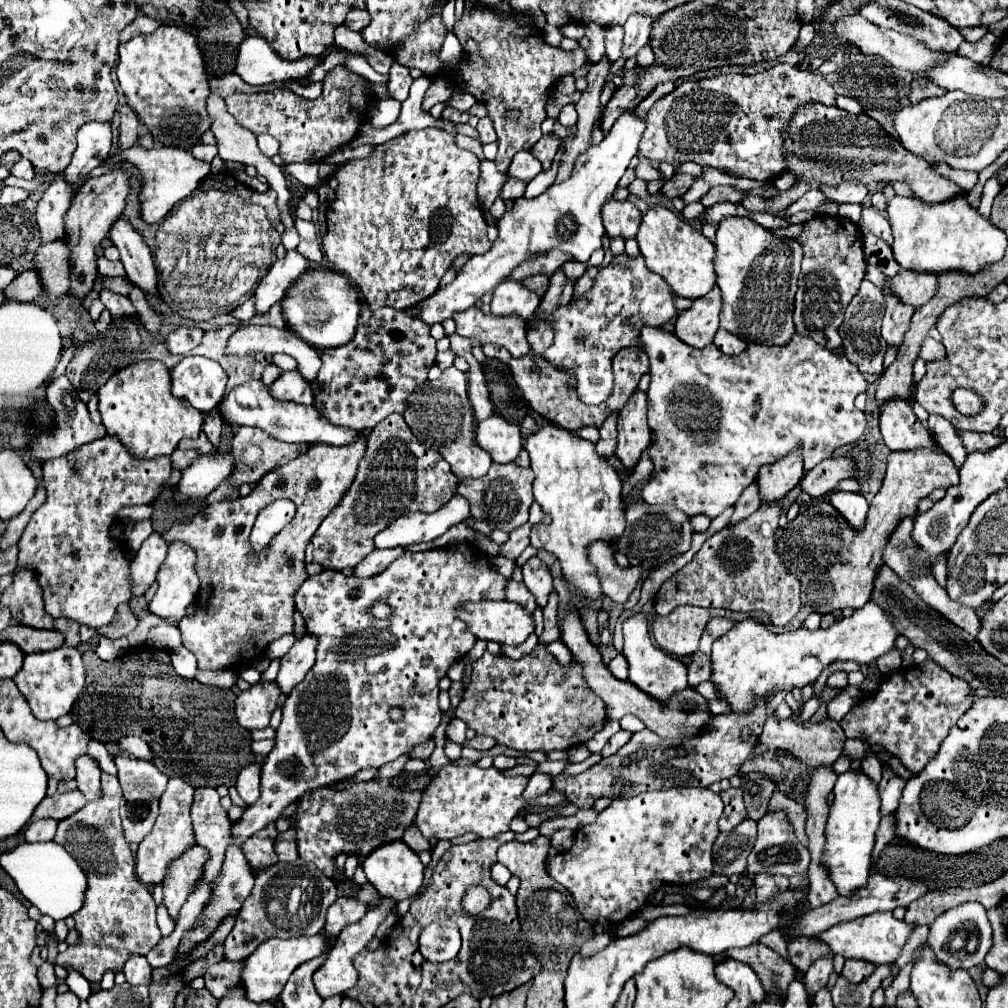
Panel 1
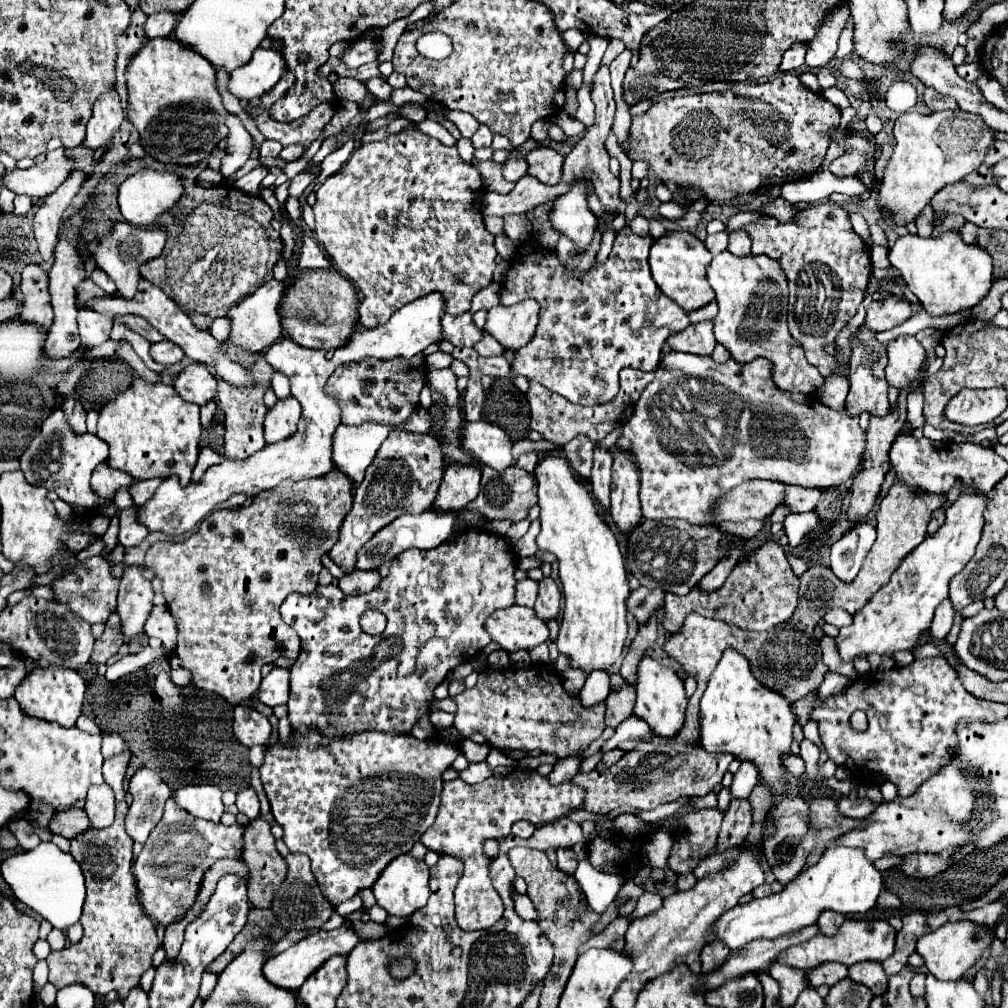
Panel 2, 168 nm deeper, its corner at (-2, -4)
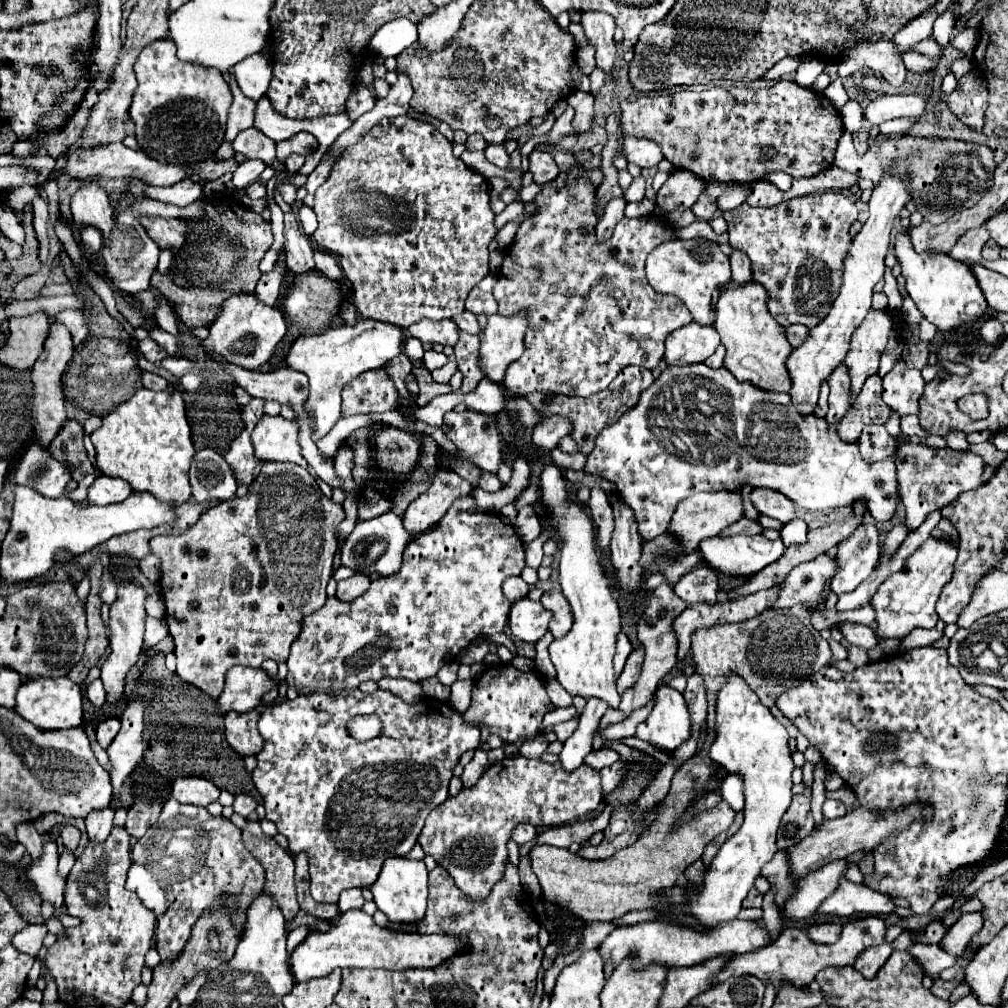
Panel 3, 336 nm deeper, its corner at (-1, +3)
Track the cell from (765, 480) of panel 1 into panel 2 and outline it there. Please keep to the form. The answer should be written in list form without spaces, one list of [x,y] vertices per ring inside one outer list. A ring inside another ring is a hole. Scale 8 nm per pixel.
[[[752,480],[730,490],[718,504],[716,520],[718,524],[724,520],[742,522],[742,520],[764,520],[768,518],[776,506],[782,504],[786,488],[782,482],[768,480]]]

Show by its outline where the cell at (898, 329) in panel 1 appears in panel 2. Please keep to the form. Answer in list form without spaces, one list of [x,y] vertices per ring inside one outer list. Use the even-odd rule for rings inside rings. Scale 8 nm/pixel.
[[[898,336],[888,342],[886,380],[890,386],[902,390],[908,388],[922,374],[924,348],[914,336]]]

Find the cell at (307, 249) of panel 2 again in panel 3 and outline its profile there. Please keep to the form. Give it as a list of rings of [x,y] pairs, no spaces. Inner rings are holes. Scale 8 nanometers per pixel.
[[[315,251],[315,263],[317,263],[317,269],[331,277],[335,283],[343,283],[343,271],[337,263],[337,259],[331,255],[331,253],[325,253],[325,251]]]

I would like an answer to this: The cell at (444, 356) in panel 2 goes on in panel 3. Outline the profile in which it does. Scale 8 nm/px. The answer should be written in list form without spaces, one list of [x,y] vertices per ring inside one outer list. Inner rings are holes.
[[[425,351],[425,357],[423,357],[423,363],[429,371],[437,369],[437,367],[443,367],[447,363],[447,357],[443,353],[435,353],[435,351]]]

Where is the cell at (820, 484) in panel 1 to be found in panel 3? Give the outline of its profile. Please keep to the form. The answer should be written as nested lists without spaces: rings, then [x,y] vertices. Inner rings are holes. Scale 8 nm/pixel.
[[[753,487],[751,493],[749,493],[749,499],[761,515],[767,515],[767,517],[777,519],[781,523],[795,519],[795,503],[791,503],[791,499],[787,499],[779,491]]]

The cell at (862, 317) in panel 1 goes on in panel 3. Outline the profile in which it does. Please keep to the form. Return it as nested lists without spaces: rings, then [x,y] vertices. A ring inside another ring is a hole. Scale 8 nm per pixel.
[[[873,375],[865,381],[861,393],[855,399],[855,405],[839,423],[839,439],[845,443],[857,443],[865,425],[885,425],[889,415],[891,409],[881,399],[881,377]]]

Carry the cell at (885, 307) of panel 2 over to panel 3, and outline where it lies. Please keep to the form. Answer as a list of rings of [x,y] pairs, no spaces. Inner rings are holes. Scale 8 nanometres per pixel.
[[[871,309],[867,313],[867,319],[863,319],[859,329],[853,333],[847,359],[843,361],[851,377],[851,403],[849,405],[853,405],[865,379],[877,373],[879,359],[885,351],[891,329],[893,329],[893,323],[891,319],[887,319],[887,313],[883,309]]]

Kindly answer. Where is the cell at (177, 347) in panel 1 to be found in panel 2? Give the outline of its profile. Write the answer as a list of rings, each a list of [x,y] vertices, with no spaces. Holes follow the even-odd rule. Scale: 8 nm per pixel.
[[[162,340],[158,344],[152,344],[150,348],[150,354],[154,358],[154,362],[160,362],[160,364],[176,364],[184,358],[184,352],[180,350],[180,346],[176,346],[174,342],[168,342],[168,340]]]

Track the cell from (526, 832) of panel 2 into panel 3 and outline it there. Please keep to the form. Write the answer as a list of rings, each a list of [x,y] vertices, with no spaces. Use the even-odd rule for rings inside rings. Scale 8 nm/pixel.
[[[523,823],[523,825],[517,825],[517,827],[515,827],[515,831],[513,831],[513,841],[515,841],[519,847],[523,847],[523,845],[527,845],[529,841],[533,841],[535,835],[537,835],[537,829],[531,827],[529,823]]]

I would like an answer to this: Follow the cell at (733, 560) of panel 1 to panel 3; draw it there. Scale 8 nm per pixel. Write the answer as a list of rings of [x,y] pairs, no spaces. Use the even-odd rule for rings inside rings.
[[[771,587],[767,591],[759,591],[755,595],[747,595],[747,597],[739,597],[737,601],[725,601],[725,603],[715,603],[715,605],[707,605],[707,603],[695,603],[691,605],[689,609],[685,609],[677,619],[675,619],[675,633],[679,637],[679,653],[677,653],[677,659],[679,659],[679,665],[681,665],[681,675],[685,677],[691,677],[693,675],[693,667],[685,661],[687,659],[687,653],[691,651],[691,635],[695,629],[701,629],[701,627],[711,627],[711,625],[725,625],[725,623],[741,623],[741,621],[747,621],[751,617],[757,617],[761,611],[767,611],[767,607],[775,601],[779,593],[779,587]]]

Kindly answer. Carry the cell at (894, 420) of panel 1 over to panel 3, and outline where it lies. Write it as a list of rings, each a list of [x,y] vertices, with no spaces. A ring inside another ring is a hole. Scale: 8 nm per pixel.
[[[901,443],[897,447],[897,481],[899,497],[907,509],[905,527],[915,531],[929,513],[943,509],[951,499],[957,499],[963,491],[971,491],[983,485],[983,459],[975,453],[957,453],[953,449],[929,449],[923,443]]]

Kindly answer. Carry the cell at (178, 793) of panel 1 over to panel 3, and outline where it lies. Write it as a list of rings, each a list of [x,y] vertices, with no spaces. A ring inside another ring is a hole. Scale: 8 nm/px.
[[[169,799],[165,803],[165,807],[159,815],[159,821],[131,847],[131,861],[147,867],[147,871],[159,881],[161,889],[165,891],[167,903],[169,903],[169,909],[157,921],[157,933],[155,933],[155,949],[159,951],[163,961],[171,961],[171,959],[175,959],[175,955],[179,955],[179,951],[183,951],[197,919],[203,913],[211,913],[211,903],[215,903],[217,911],[225,907],[229,911],[233,927],[239,933],[243,933],[245,919],[247,919],[245,911],[247,911],[249,903],[255,899],[255,895],[259,895],[263,891],[263,885],[265,885],[263,867],[243,847],[241,831],[229,819],[213,817],[203,807],[181,804],[175,799]]]

